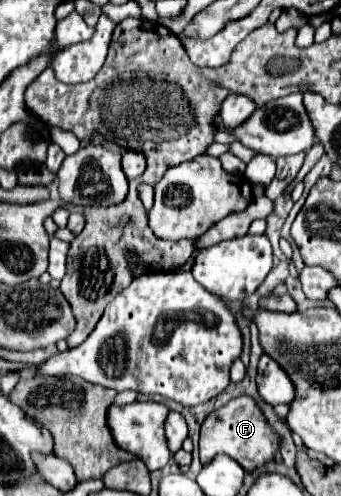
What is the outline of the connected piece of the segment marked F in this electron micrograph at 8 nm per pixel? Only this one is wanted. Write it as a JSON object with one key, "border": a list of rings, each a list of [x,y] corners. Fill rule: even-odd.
{"border":[[[238,396],[232,398],[222,408],[210,412],[200,428],[200,462],[206,466],[212,462],[212,456],[216,454],[228,454],[234,458],[246,472],[254,472],[256,468],[266,466],[268,462],[276,460],[276,454],[280,452],[282,438],[280,434],[268,424],[264,412],[258,408],[252,396]]]}

